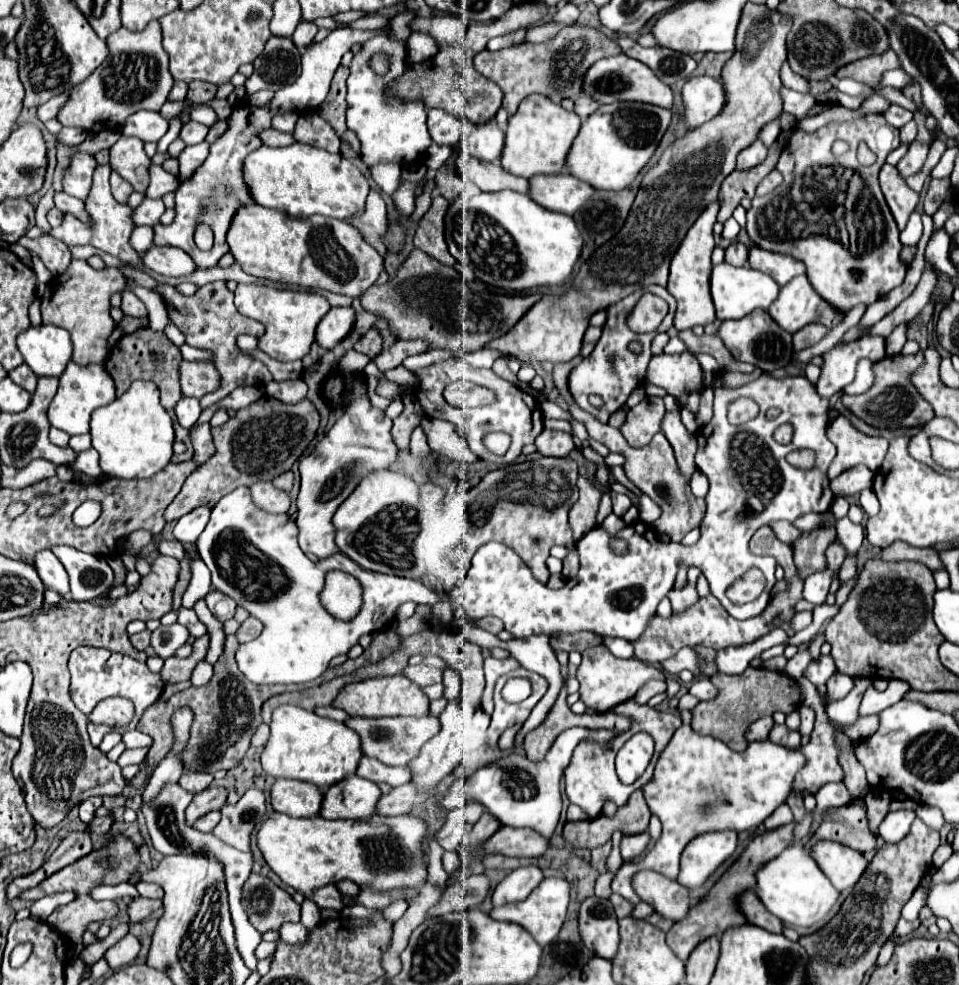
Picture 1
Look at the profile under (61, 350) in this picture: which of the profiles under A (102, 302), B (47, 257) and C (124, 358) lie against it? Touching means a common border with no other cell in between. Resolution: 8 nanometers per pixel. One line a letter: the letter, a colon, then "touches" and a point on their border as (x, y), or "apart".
A: touches (67, 331)
B: apart
C: apart

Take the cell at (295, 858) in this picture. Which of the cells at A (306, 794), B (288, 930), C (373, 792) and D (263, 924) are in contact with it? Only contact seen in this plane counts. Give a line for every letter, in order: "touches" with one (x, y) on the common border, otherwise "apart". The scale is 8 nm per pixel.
A: touches (295, 817)
B: touches (304, 926)
C: touches (342, 818)
D: touches (300, 913)

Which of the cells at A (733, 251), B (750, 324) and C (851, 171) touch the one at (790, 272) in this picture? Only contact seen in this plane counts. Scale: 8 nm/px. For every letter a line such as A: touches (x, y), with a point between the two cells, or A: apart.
A: touches (748, 257)
B: apart
C: touches (784, 253)

